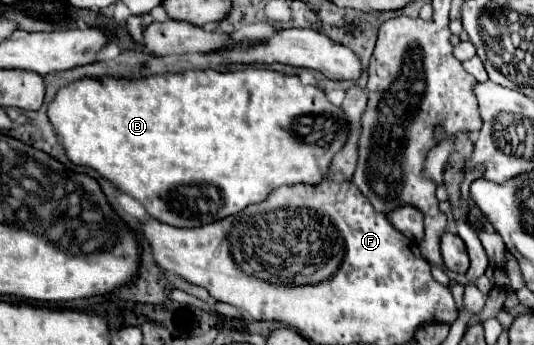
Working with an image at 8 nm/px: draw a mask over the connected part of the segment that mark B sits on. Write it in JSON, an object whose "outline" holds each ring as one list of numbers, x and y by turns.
{"outline":[[246,67,238,71,214,71,214,69,202,69,202,71,180,71,180,73,162,73,152,77,140,77,140,79,116,79,116,77,84,77,70,85,64,85,58,89,54,101,48,105,48,119,54,125,56,133,62,139,62,145,66,149,68,159,74,165,90,167,100,177,110,181,120,191,128,193,136,201,144,205,144,209,158,221,174,227,200,227,214,223,218,219,224,219,228,215,234,215,242,211,246,205,260,203,272,193,274,189,282,185,296,185,296,183,320,183,326,179,328,165,336,151,340,151,348,137,348,123,344,121,344,113,340,107,334,107,326,95,314,87,314,85,302,85,296,75,280,75,270,69,258,69,258,67]]}

